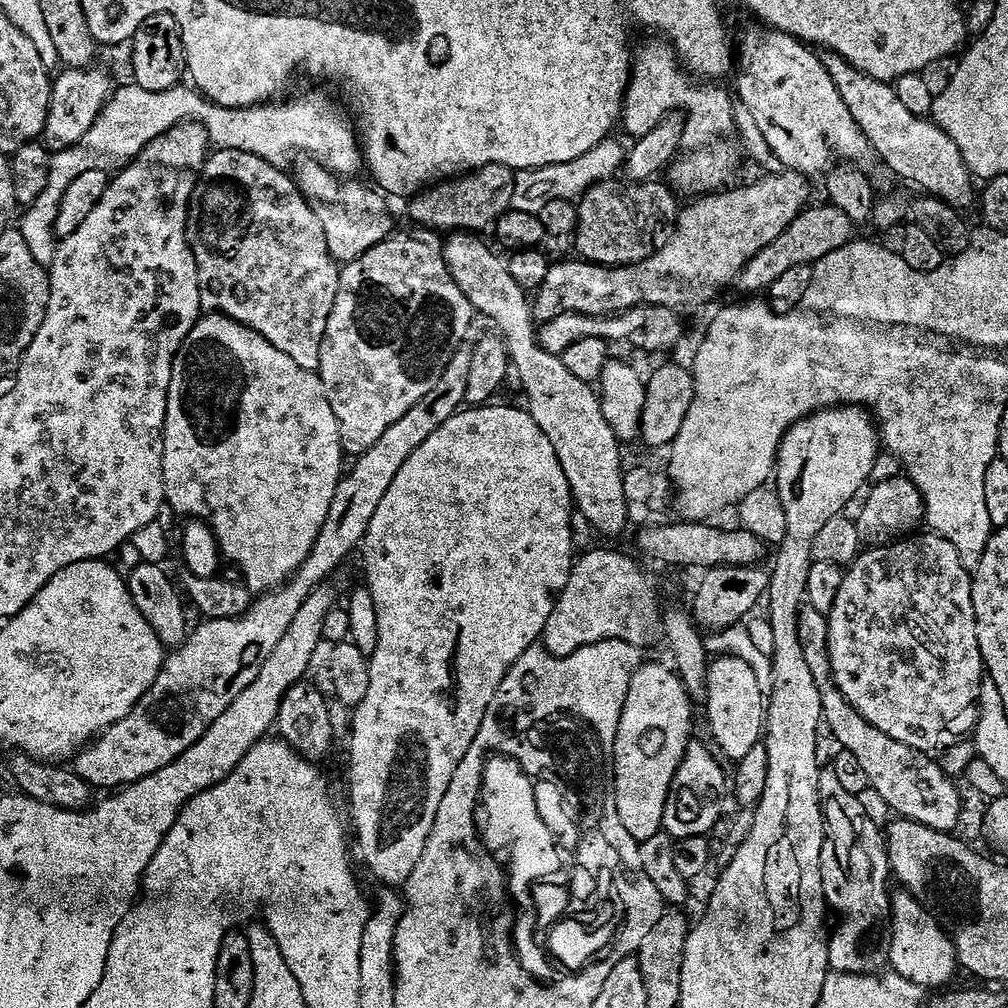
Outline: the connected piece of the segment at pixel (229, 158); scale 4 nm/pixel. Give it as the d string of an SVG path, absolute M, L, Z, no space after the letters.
M242 150L213 151L204 162L188 208L188 245L198 266L200 307L205 313L229 316L253 328L286 358L294 358L302 370L319 373L322 342L334 298L338 298L342 268L332 259L322 222L318 222L295 179L280 171L284 170Z

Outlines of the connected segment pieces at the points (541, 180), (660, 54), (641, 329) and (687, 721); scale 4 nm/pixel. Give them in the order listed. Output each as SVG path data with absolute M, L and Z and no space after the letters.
M608 137L594 146L589 153L584 154L573 162L551 164L540 168L519 169L516 172L514 195L511 198L511 209L520 213L539 212L552 200L577 201L581 196L589 191L595 184L600 184L603 180L613 179L626 162L626 150L616 141L615 137Z
M652 38L652 41L649 42L648 45L645 46L645 48L636 48L634 52L634 59L632 62L632 76L628 79L628 93L624 95L624 110L622 113L622 128L624 124L624 128L626 131L629 132L630 135L632 135L632 138L639 138L642 136L645 136L646 134L650 134L650 130L654 130L654 126L658 126L665 120L666 117L668 117L668 114L670 112L675 112L679 110L683 115L686 117L684 121L684 135L682 139L682 144L685 149L691 150L693 148L703 148L705 144L712 143L713 140L719 140L721 138L727 137L729 135L728 131L732 128L732 123L735 122L736 116L734 113L732 113L732 100L733 97L730 95L728 97L728 92L724 88L724 86L717 86L715 83L712 82L700 82L700 85L695 88L694 85L691 84L689 73L685 71L685 69L682 67L677 54L676 49L672 47L671 43L665 42L663 39L660 38Z
M632 308L614 316L583 316L582 314L562 314L553 320L543 321L539 325L538 335L542 350L552 356L563 354L574 342L582 338L602 338L609 342L629 340L637 344L644 352L664 352L672 348L684 336L684 328L680 325L681 313L675 308Z
M641 663L626 694L610 769L618 818L637 842L654 838L664 827L668 791L693 739L692 712L694 705L683 682L668 664Z

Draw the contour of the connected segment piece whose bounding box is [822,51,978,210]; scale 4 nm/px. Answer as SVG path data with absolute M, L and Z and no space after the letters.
M825 51L822 59L838 94L842 94L842 102L846 102L846 110L854 114L854 122L866 134L873 153L894 175L925 188L929 197L943 200L954 209L965 210L977 203L977 193L972 193L974 177L962 158L962 150L935 122L910 114L891 83L870 78L870 74L850 66L837 52Z

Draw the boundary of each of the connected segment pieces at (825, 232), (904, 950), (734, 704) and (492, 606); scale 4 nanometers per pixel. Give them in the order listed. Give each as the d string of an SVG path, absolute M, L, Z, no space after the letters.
M831 202L823 203L817 208L815 206L805 208L798 218L794 218L794 222L790 222L786 230L782 230L782 234L778 234L778 238L774 238L774 242L770 242L770 246L766 246L766 250L759 252L742 269L738 285L740 284L742 291L748 292L744 294L767 293L768 287L778 282L782 274L794 270L794 266L815 265L817 260L826 258L826 254L834 254L834 250L853 243L854 226L850 218L846 218L846 214L842 214L842 210L835 208Z
M900 890L900 893L897 891L892 898L888 958L891 971L925 990L940 990L951 985L948 983L958 973L956 948L952 945L952 937L942 927L941 921L907 890Z
M722 656L711 661L708 670L708 682L710 685L710 707L712 706L712 728L714 737L724 747L729 761L738 762L742 758L746 758L746 754L750 754L750 750L754 750L754 746L761 743L762 737L766 732L766 692L762 685L758 682L758 678L754 678L754 670L750 670L750 666L746 666L746 662L742 662L733 656Z
M472 406L467 410L461 410L456 413L454 418L450 418L450 422L446 422L446 426L434 430L434 434L430 434L430 438L426 438L426 442L422 442L422 446L418 446L418 450L414 450L414 454L410 454L410 458L406 458L406 466L402 466L402 470L398 470L398 478L394 478L394 482L390 482L390 490L386 490L386 498L382 498L382 502L378 502L378 510L374 510L374 518L370 518L370 526L364 535L362 545L362 553L364 552L364 576L368 579L366 581L366 587L369 594L374 598L374 610L378 614L378 646L370 658L370 688L366 691L366 698L362 699L361 704L356 706L351 713L353 714L352 757L348 760L348 792L352 795L352 820L356 823L356 840L360 843L360 856L364 859L365 866L381 880L379 883L393 890L407 885L408 880L414 874L414 870L426 850L426 842L430 838L434 822L438 818L438 810L442 804L442 798L447 792L447 787L450 786L451 779L454 776L455 770L458 768L458 764L462 762L462 758L466 757L466 752L473 745L474 738L478 738L478 730L486 718L486 710L490 706L490 702L494 698L498 686L502 686L502 682L508 676L508 671L518 662L518 658L522 658L522 654L526 654L526 650L533 648L537 641L543 637L544 631L546 630L546 622L550 622L550 614L554 610L556 600L560 597L560 592L566 586L566 582L572 573L574 563L574 547L572 545L572 513L574 511L574 503L570 482L567 481L566 474L563 473L558 456L554 452L549 438L546 438L542 430L539 429L537 422L523 407L492 407L496 406Z

